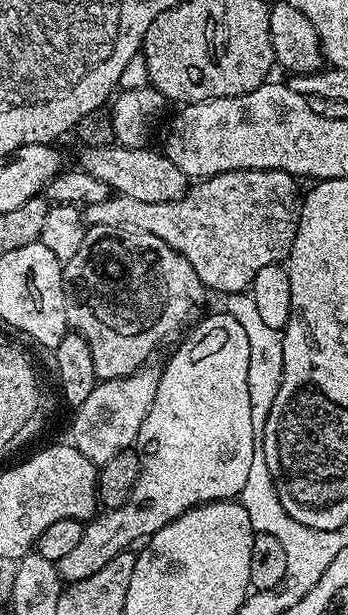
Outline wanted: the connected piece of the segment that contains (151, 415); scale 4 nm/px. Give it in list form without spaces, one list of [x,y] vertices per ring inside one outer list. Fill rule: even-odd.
[[[220,313],[221,315],[209,315],[181,344],[177,347],[177,352],[169,359],[169,364],[164,364],[161,380],[159,381],[159,389],[155,393],[155,401],[151,405],[151,409],[145,418],[149,427],[165,427],[165,431],[144,431],[139,429],[135,450],[141,457],[141,472],[139,473],[139,481],[135,485],[135,489],[131,493],[131,497],[121,507],[111,507],[95,514],[92,519],[85,523],[83,529],[83,538],[79,541],[79,546],[74,547],[73,551],[68,551],[57,564],[57,572],[59,577],[66,584],[78,583],[87,577],[92,577],[95,573],[99,573],[99,569],[103,569],[103,565],[107,565],[107,561],[111,561],[111,557],[115,557],[120,551],[132,548],[133,539],[144,540],[146,537],[152,537],[159,529],[163,529],[163,525],[167,525],[171,521],[175,521],[185,511],[190,511],[192,507],[200,507],[203,503],[219,503],[222,501],[233,501],[240,496],[244,483],[247,481],[247,472],[251,470],[251,457],[253,456],[253,448],[255,440],[253,430],[251,429],[251,393],[247,393],[247,369],[248,365],[248,343],[247,336],[243,331],[239,322],[235,321],[235,317],[228,313]]]

